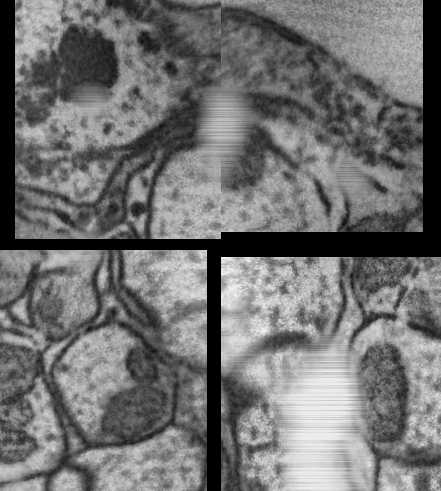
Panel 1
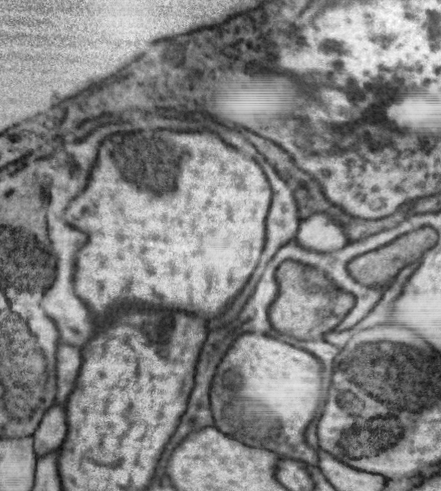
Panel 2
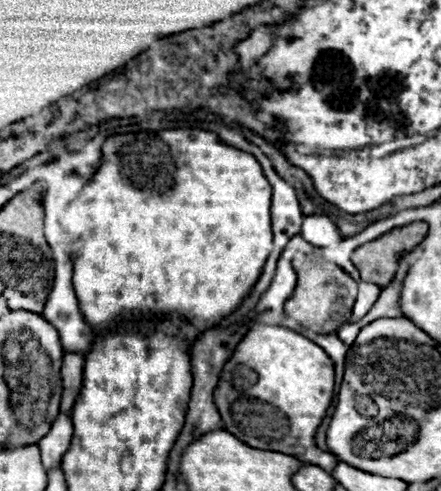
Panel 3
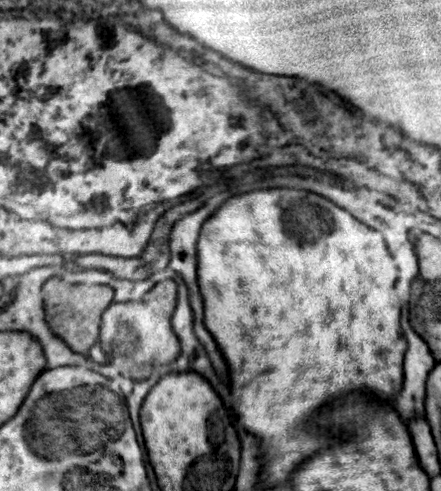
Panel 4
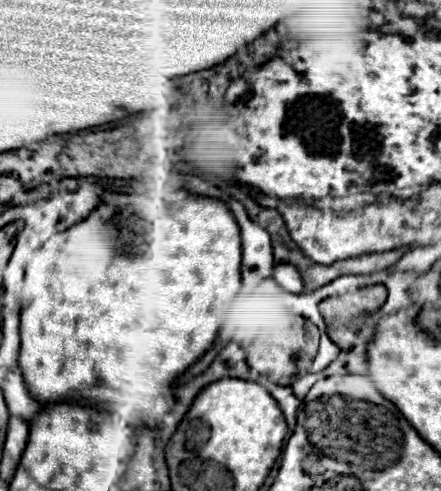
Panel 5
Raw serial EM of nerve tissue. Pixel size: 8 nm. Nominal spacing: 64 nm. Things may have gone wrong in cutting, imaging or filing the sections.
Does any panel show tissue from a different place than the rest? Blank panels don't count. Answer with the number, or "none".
none

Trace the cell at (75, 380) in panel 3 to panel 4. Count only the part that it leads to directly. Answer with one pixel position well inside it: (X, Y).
(420, 431)

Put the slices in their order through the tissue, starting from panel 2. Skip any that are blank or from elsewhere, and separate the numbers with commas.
2, 3, 5, 1, 4

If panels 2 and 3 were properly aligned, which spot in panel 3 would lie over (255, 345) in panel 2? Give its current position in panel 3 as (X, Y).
(266, 338)

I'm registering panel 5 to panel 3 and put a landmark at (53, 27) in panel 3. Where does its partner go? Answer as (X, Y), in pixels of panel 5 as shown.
(31, 74)

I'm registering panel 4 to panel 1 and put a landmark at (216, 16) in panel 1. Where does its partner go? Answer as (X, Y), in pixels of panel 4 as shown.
(274, 84)

